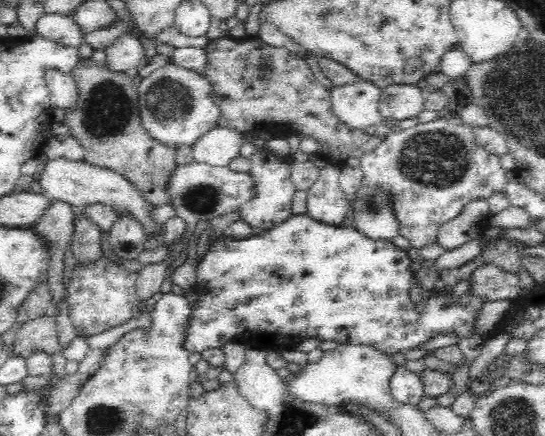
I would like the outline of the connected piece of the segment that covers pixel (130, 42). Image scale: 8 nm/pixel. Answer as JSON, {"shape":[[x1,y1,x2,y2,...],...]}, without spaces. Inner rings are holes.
{"shape":[[118,33,105,49,105,65,110,71,134,73,146,55,140,40,132,33]]}

